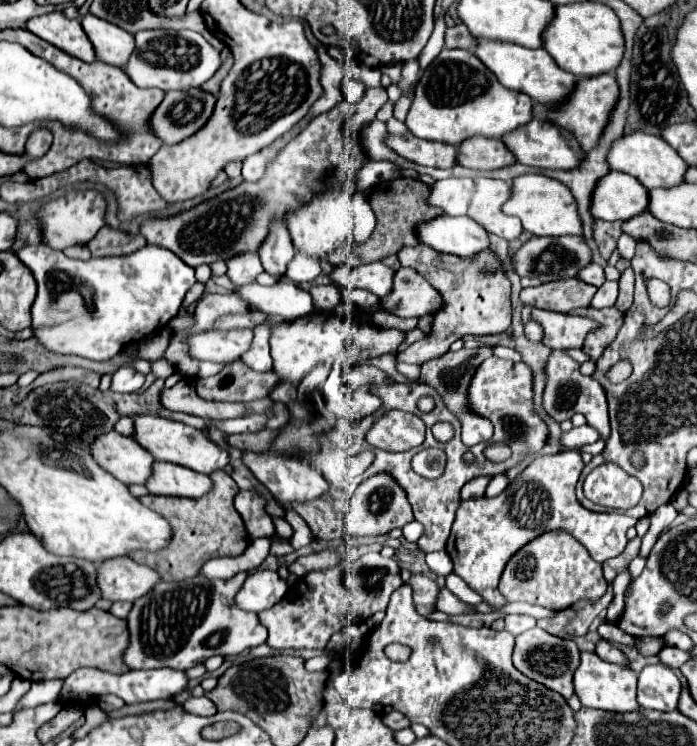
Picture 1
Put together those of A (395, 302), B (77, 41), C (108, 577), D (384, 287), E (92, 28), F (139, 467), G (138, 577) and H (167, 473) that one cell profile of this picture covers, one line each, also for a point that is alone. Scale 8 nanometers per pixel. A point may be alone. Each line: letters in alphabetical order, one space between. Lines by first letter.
A
B
C G
D
E
F
H

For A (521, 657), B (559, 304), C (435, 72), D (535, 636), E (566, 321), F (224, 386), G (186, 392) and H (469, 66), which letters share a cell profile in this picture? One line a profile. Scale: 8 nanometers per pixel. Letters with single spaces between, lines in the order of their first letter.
A D
B
C H
E
F
G

